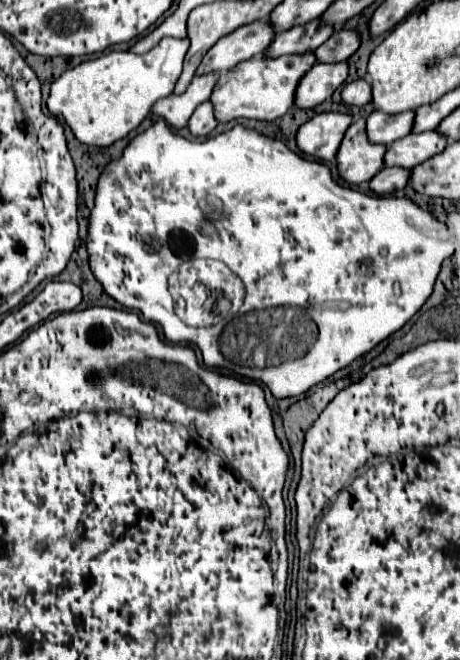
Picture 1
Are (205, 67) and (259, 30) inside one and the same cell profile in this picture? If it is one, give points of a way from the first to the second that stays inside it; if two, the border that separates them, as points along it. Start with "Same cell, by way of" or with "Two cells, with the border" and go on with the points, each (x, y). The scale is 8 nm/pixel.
Same cell, by way of (230, 50), (254, 43)

